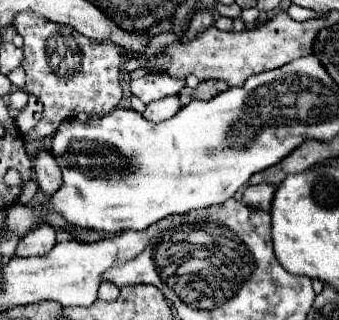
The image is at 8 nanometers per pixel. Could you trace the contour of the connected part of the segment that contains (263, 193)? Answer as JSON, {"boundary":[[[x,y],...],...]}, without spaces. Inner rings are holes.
{"boundary":[[[261,183],[261,185],[249,185],[243,191],[243,203],[249,207],[257,207],[263,211],[269,211],[271,201],[273,201],[273,193],[275,187],[269,183]]]}

